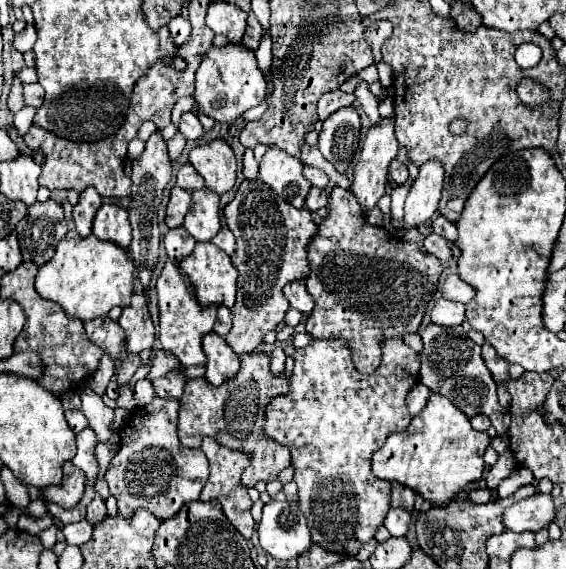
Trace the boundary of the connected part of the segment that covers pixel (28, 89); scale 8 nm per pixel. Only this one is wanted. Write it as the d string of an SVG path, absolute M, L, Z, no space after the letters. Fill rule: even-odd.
M24 83L22 85L24 89L24 103L26 105L34 105L34 107L40 107L42 101L44 101L44 91L42 91L42 85L40 83Z

